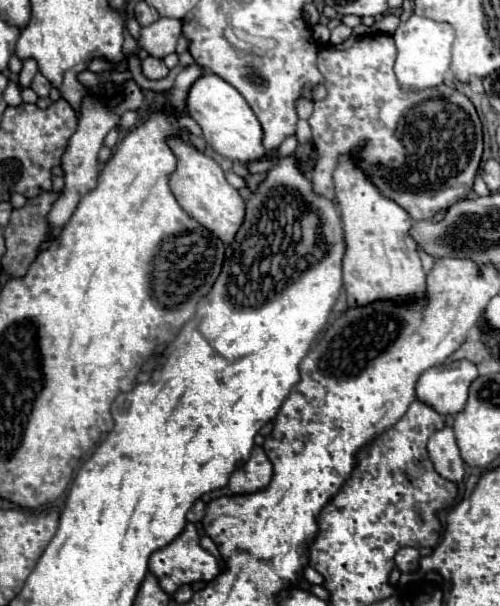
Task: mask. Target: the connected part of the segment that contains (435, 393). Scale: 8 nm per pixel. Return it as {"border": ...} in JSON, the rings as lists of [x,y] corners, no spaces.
{"border":[[[458,360],[426,370],[416,384],[416,400],[428,404],[438,414],[458,414],[466,406],[472,380],[478,376],[476,364]]]}

